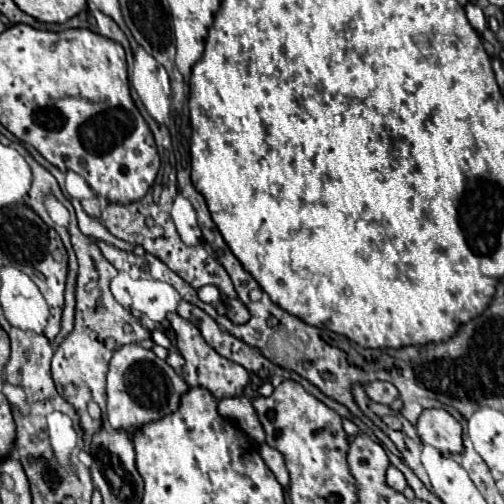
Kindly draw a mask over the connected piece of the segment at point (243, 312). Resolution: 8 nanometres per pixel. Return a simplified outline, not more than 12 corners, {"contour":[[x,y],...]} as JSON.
{"contour":[[225,298],[233,324],[249,322],[249,310],[239,298]]}

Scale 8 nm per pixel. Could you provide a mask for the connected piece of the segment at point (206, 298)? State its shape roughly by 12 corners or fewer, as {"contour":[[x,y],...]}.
{"contour":[[217,286],[199,288],[199,298],[217,304],[221,292]]}

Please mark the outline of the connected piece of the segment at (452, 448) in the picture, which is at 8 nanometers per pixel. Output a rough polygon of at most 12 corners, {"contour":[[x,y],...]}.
{"contour":[[443,408],[423,410],[415,428],[441,454],[465,450],[461,424]]}

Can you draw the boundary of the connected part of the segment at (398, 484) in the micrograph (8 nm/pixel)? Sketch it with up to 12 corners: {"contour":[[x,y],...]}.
{"contour":[[395,466],[387,470],[387,484],[397,492],[407,486],[403,476]]}

